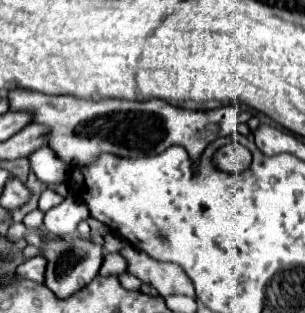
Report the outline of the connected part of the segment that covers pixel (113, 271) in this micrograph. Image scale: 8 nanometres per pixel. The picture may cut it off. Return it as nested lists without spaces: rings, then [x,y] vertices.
[[[106,254],[99,274],[101,276],[118,276],[118,274],[126,272],[126,268],[128,268],[128,262],[122,254]]]

